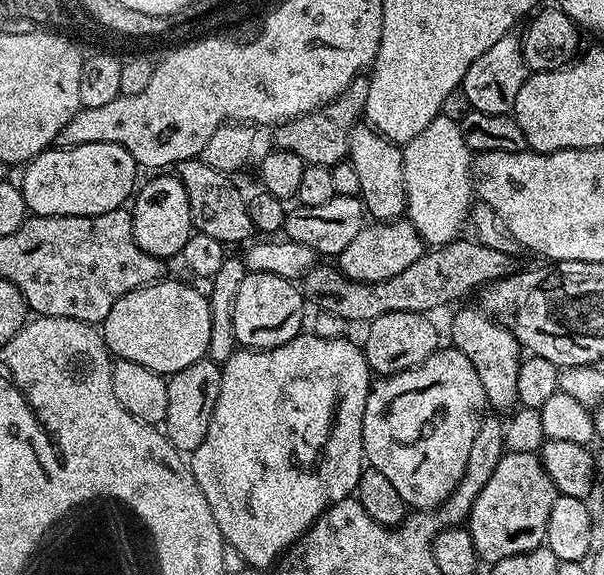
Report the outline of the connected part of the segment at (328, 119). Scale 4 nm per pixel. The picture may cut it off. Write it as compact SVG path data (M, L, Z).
M359 76L339 97L331 100L326 106L313 110L309 114L300 114L289 122L280 123L276 127L276 145L282 150L295 152L310 166L333 167L337 162L344 162L349 156L349 141L351 132L362 121L367 92L369 91L368 77Z

